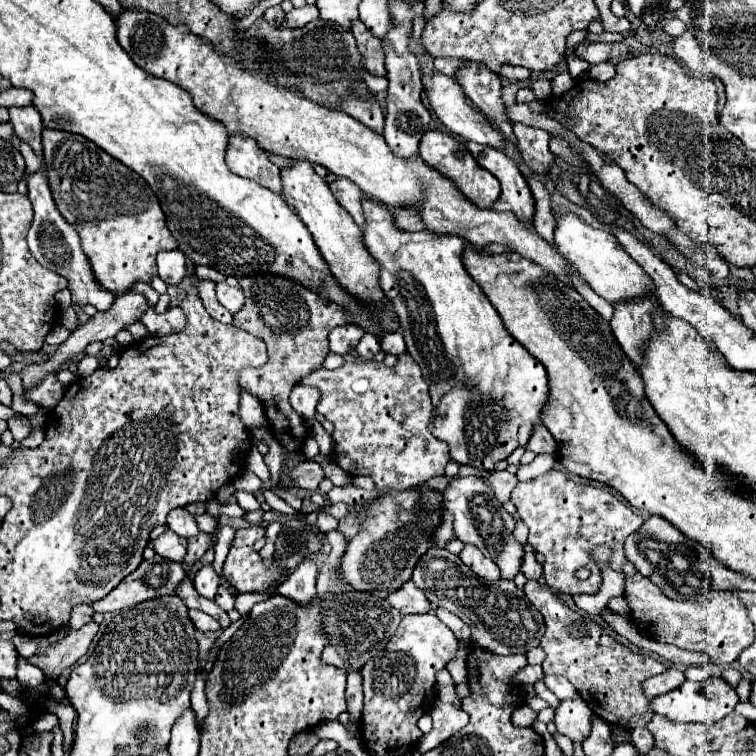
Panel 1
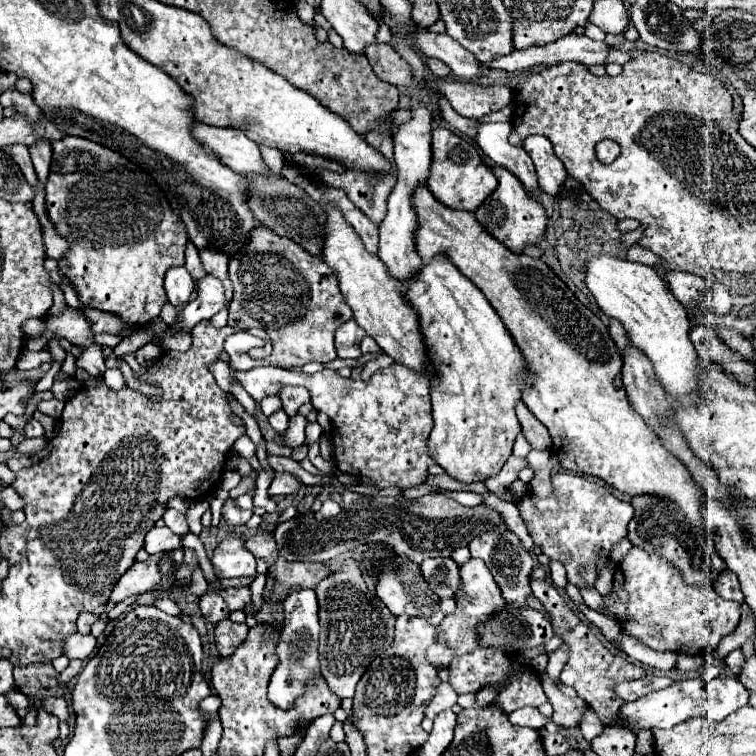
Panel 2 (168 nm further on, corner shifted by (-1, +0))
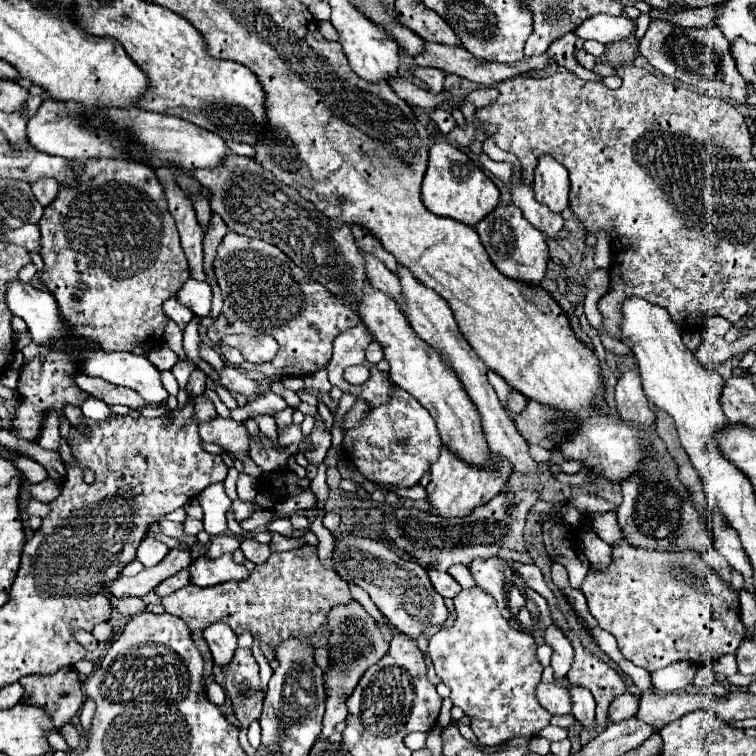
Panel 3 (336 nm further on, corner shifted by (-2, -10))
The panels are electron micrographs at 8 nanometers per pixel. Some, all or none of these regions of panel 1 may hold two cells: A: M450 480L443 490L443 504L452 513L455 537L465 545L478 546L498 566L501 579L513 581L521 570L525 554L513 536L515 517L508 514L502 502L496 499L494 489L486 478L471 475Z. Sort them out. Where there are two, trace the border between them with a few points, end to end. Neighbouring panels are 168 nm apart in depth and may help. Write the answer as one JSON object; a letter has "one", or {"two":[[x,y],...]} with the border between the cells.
{"A":"one"}

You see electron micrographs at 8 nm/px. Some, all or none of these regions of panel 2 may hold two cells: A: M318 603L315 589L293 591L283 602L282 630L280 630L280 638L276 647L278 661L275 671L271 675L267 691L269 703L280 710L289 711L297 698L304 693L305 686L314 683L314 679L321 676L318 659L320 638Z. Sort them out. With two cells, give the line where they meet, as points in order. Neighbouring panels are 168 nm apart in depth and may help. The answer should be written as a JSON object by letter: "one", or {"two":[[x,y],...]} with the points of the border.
{"A":"one"}

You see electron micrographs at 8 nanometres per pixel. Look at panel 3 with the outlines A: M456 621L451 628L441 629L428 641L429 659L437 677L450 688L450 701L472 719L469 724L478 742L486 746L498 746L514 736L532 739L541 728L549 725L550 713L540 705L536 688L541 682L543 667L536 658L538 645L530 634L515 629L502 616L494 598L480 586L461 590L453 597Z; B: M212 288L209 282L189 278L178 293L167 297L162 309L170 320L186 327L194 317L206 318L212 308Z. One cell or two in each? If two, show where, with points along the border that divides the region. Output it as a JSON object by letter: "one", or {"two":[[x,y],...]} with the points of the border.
{"A":"one","B":{"two":[[176,295],[182,303],[191,309],[195,316]]}}

